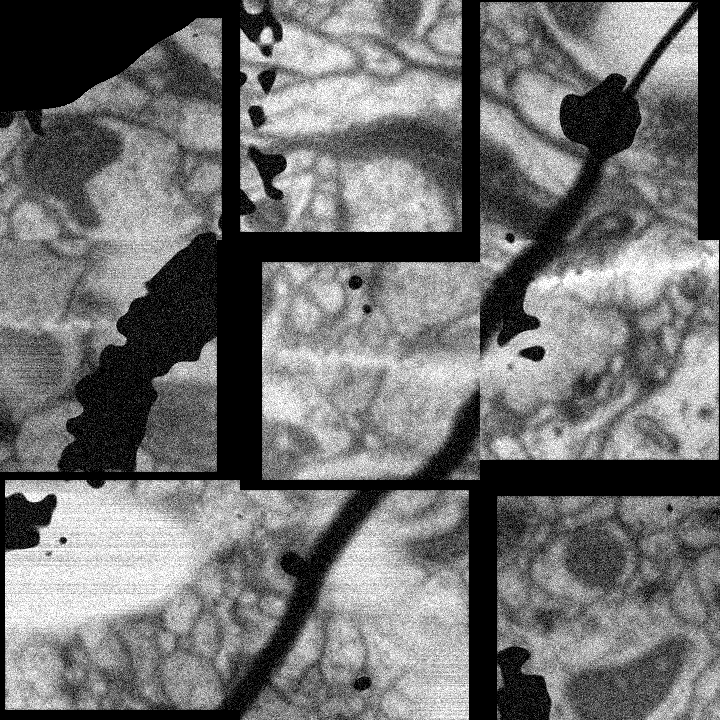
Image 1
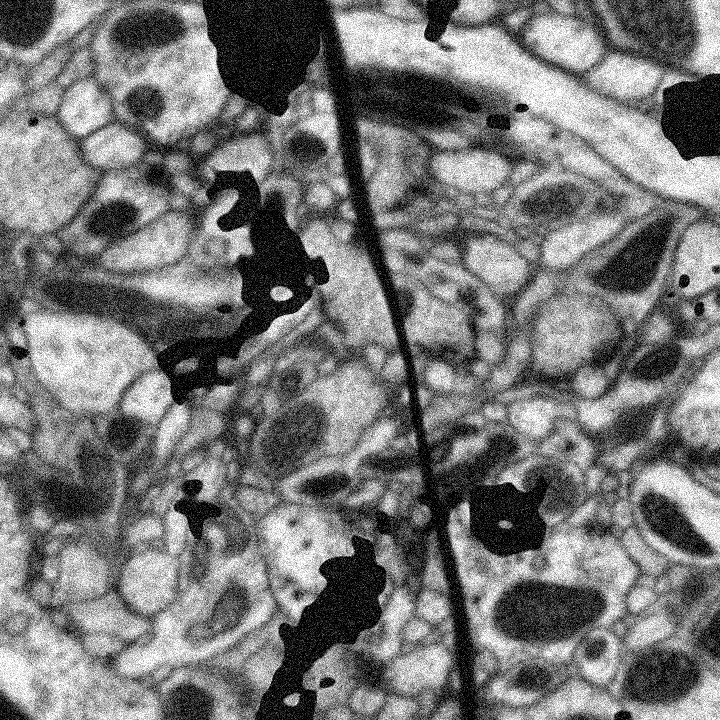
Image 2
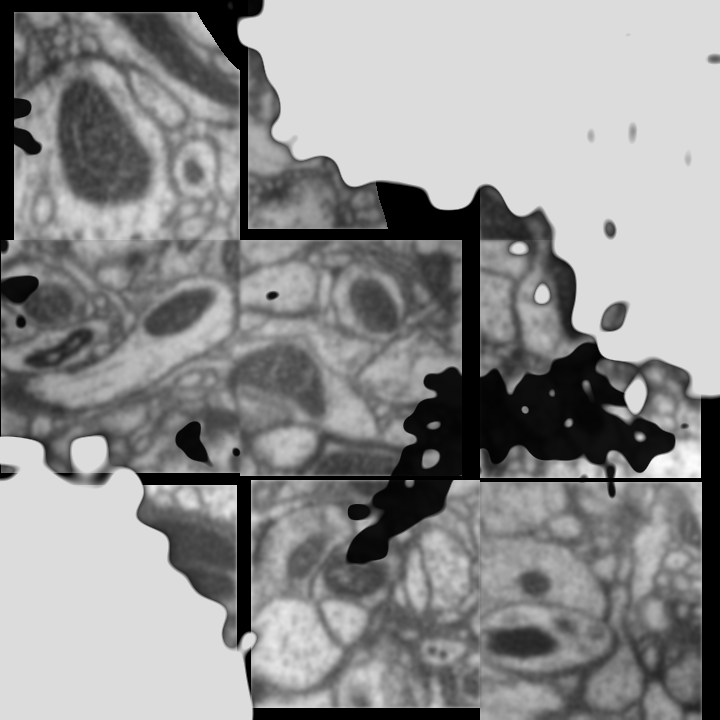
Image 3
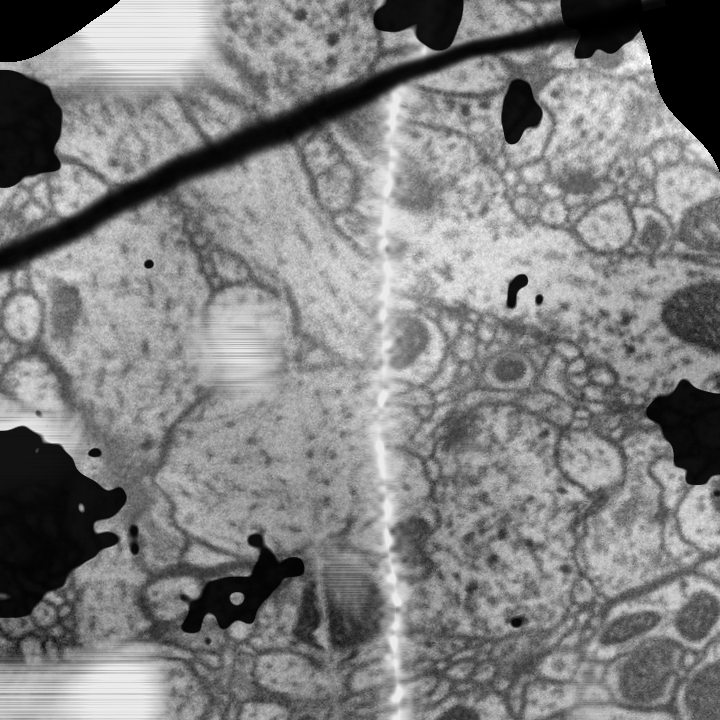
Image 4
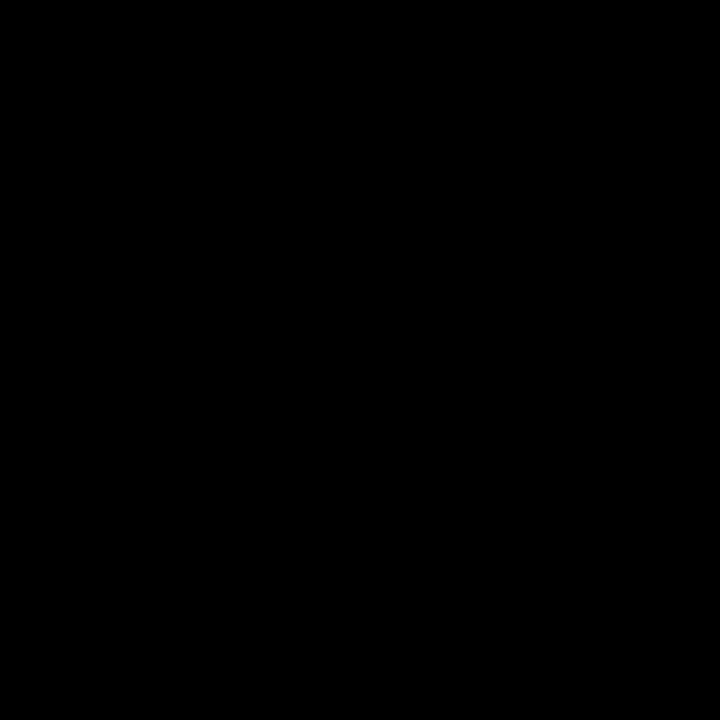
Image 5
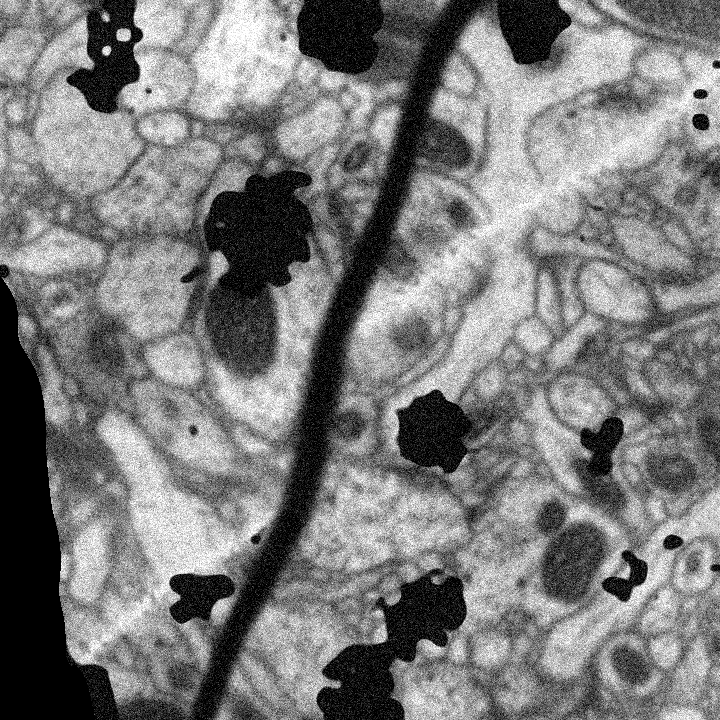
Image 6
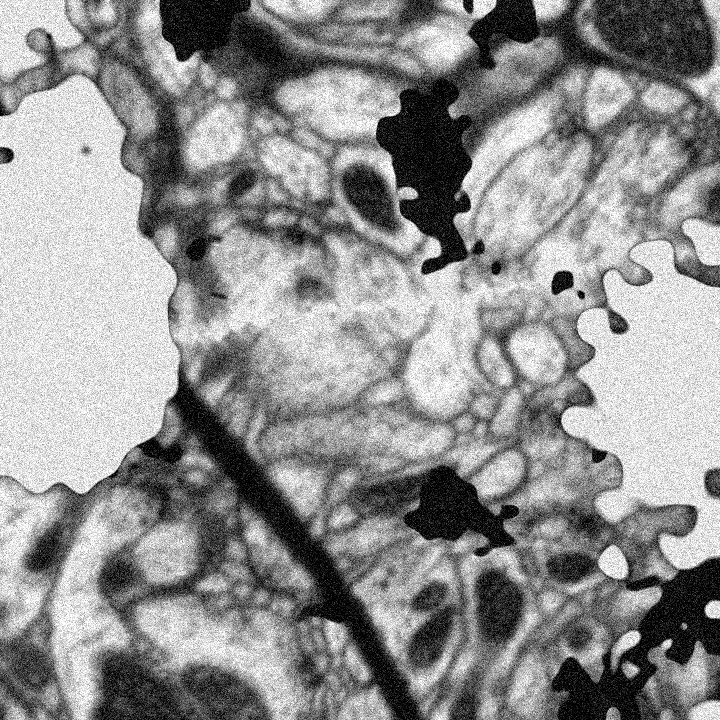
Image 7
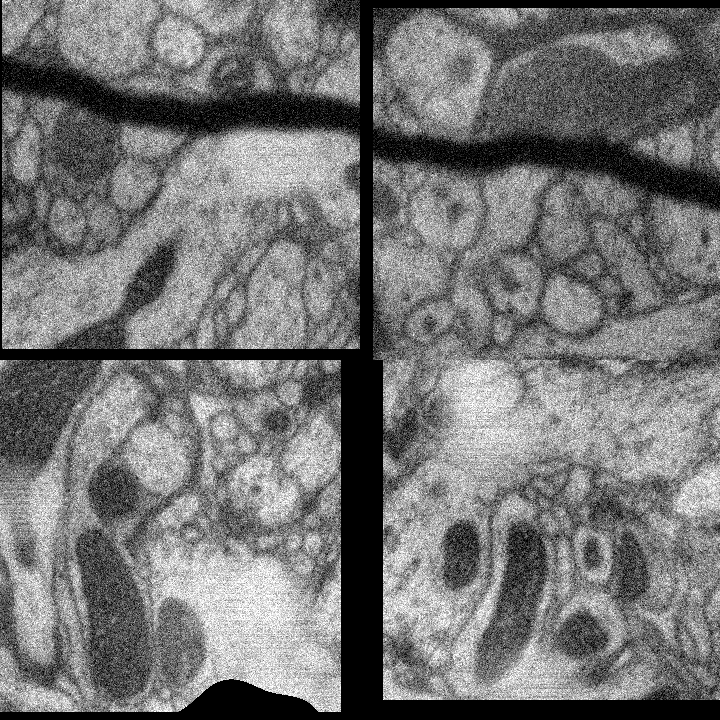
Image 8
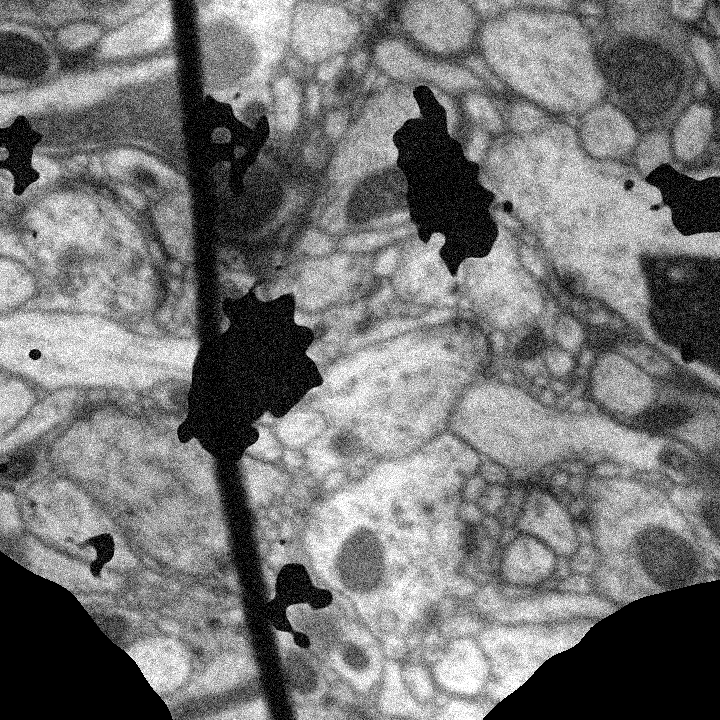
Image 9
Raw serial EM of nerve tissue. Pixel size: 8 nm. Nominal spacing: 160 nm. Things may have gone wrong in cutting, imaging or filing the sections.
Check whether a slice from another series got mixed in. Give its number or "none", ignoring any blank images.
4

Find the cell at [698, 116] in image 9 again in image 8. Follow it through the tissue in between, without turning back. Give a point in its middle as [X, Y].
[67, 220]

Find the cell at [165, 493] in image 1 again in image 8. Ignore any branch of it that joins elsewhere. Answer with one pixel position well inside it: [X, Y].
[132, 184]

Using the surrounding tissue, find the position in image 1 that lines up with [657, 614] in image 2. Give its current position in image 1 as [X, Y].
[714, 700]

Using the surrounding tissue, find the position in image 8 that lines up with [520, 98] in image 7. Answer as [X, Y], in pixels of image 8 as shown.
[588, 126]

